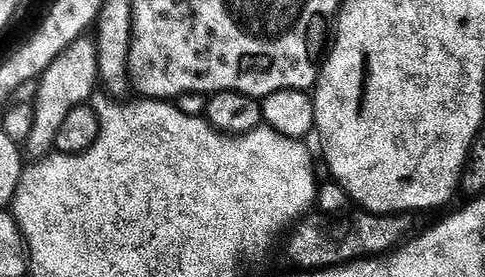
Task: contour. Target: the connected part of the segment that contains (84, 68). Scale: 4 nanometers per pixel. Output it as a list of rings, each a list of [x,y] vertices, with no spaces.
[[[93,38],[77,39],[56,59],[52,65],[37,80],[38,96],[32,99],[34,120],[32,133],[28,133],[24,144],[24,151],[31,160],[37,161],[46,158],[54,151],[56,133],[60,133],[60,124],[72,113],[72,109],[91,102],[92,96],[99,90],[98,78],[98,44]]]

